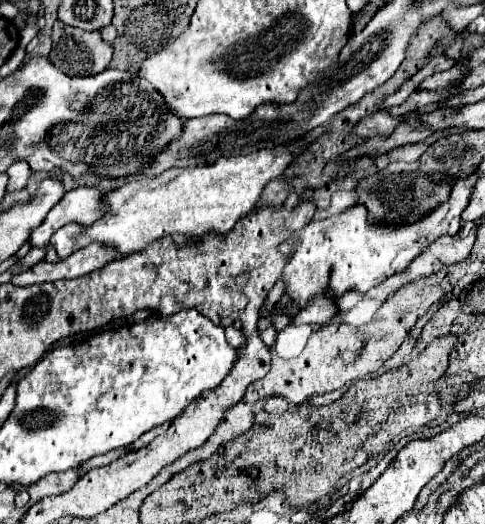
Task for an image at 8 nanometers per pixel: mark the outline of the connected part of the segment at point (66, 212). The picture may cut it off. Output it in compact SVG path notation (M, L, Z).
M86 186L66 192L64 198L48 212L44 222L30 232L30 248L42 248L50 240L50 236L68 222L92 224L94 218L98 218L98 214L106 210L106 204L100 200L102 194L102 190Z

